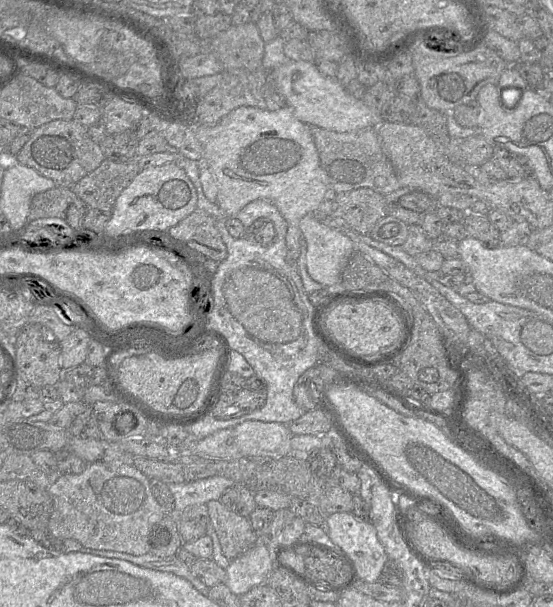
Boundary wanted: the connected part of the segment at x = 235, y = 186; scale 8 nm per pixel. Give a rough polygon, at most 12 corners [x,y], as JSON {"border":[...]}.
{"border":[[291,107],[193,125],[235,217],[255,200],[298,225],[329,196]]}

